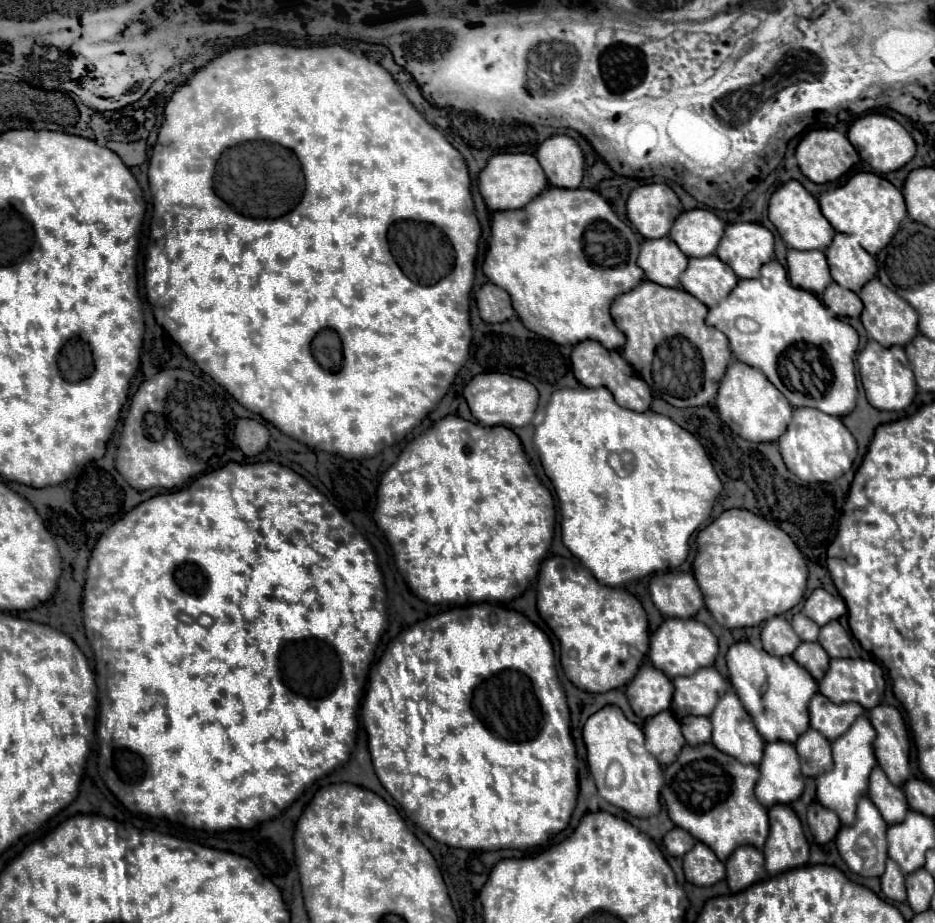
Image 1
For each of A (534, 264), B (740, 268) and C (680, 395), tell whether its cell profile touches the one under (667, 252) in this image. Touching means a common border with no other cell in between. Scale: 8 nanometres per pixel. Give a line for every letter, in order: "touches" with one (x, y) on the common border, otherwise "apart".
A: touches (637, 262)
B: apart
C: touches (661, 285)

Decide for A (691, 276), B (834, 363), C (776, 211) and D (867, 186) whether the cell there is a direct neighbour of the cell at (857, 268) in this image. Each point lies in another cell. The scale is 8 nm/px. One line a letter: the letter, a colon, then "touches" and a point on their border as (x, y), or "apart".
A: apart
B: apart
C: touches (830, 243)
D: touches (858, 242)

